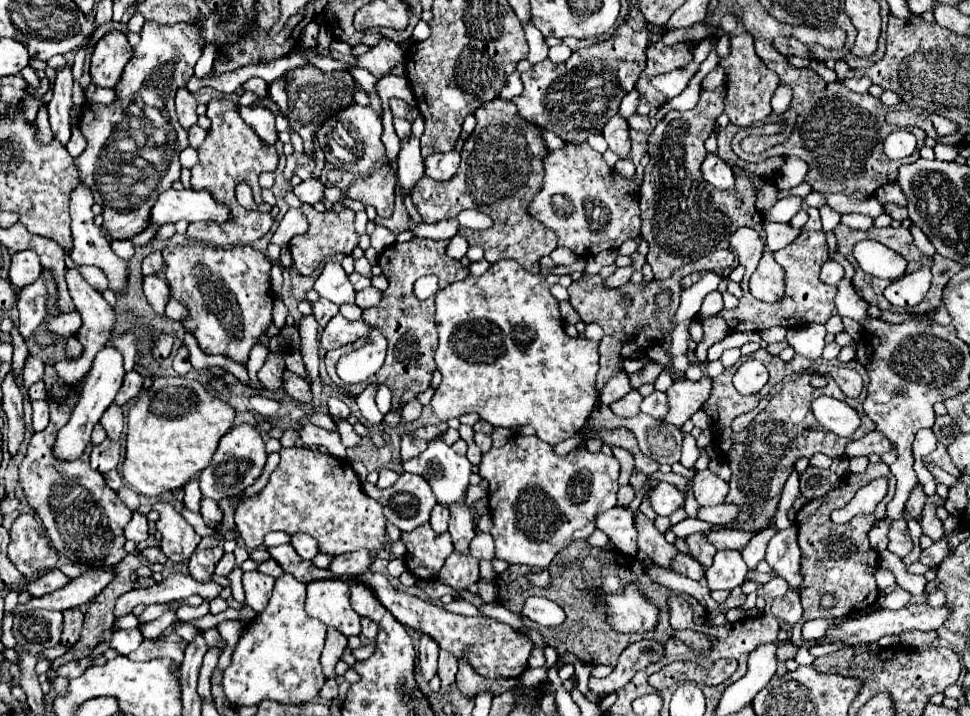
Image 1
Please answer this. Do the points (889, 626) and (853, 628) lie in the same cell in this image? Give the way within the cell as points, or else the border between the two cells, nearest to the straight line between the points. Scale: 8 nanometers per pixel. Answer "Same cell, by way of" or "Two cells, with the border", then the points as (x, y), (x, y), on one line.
Same cell, by way of (871, 627)

